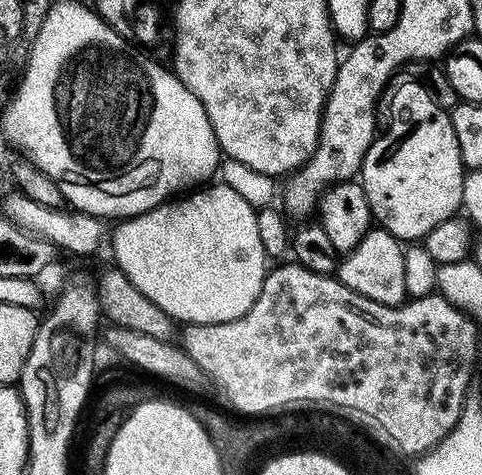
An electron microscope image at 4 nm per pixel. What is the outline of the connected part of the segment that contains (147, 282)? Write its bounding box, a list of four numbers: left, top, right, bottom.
[112,182,268,325]

